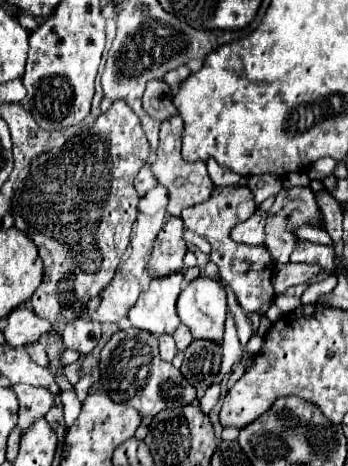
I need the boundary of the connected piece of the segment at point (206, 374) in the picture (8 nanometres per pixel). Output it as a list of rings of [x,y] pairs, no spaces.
[[[194,339],[184,351],[182,373],[186,375],[188,383],[194,385],[198,395],[202,395],[220,373],[220,363],[222,363],[222,347],[218,343]]]

